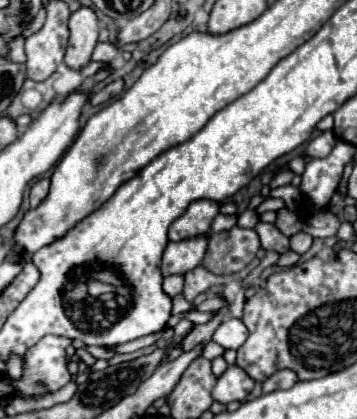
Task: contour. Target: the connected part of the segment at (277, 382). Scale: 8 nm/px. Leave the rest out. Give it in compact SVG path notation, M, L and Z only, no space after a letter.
M279 370L279 372L275 372L273 376L269 376L263 382L263 394L279 390L279 388L291 388L295 382L297 382L297 374L295 372L291 372L291 370Z

